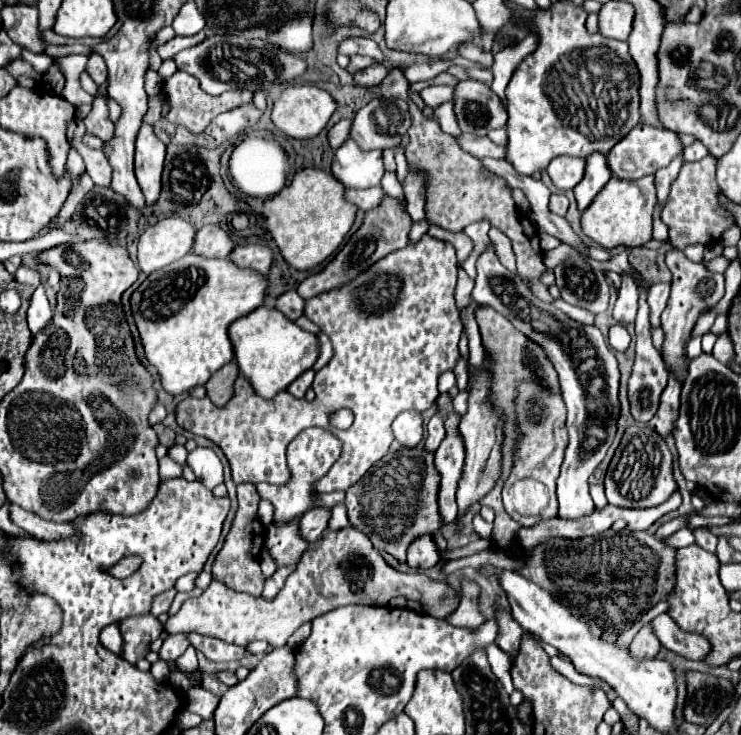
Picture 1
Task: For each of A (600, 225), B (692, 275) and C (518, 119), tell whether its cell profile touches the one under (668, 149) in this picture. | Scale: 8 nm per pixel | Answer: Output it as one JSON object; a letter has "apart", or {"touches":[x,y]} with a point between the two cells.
{"A":{"touches":[632,179]},"B":"apart","C":{"touches":[623,137]}}

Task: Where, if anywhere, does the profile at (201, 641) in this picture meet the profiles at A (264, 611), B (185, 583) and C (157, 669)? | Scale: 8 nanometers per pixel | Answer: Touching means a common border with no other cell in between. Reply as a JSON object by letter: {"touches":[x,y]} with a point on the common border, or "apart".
{"A":{"touches":[215,637]},"B":"apart","C":"apart"}

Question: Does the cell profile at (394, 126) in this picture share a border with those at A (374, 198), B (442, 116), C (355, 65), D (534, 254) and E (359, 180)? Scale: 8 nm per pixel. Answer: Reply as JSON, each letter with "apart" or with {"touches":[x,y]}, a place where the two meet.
{"A":"apart","B":"apart","C":"apart","D":{"touches":[408,109]},"E":{"touches":[357,144]}}

